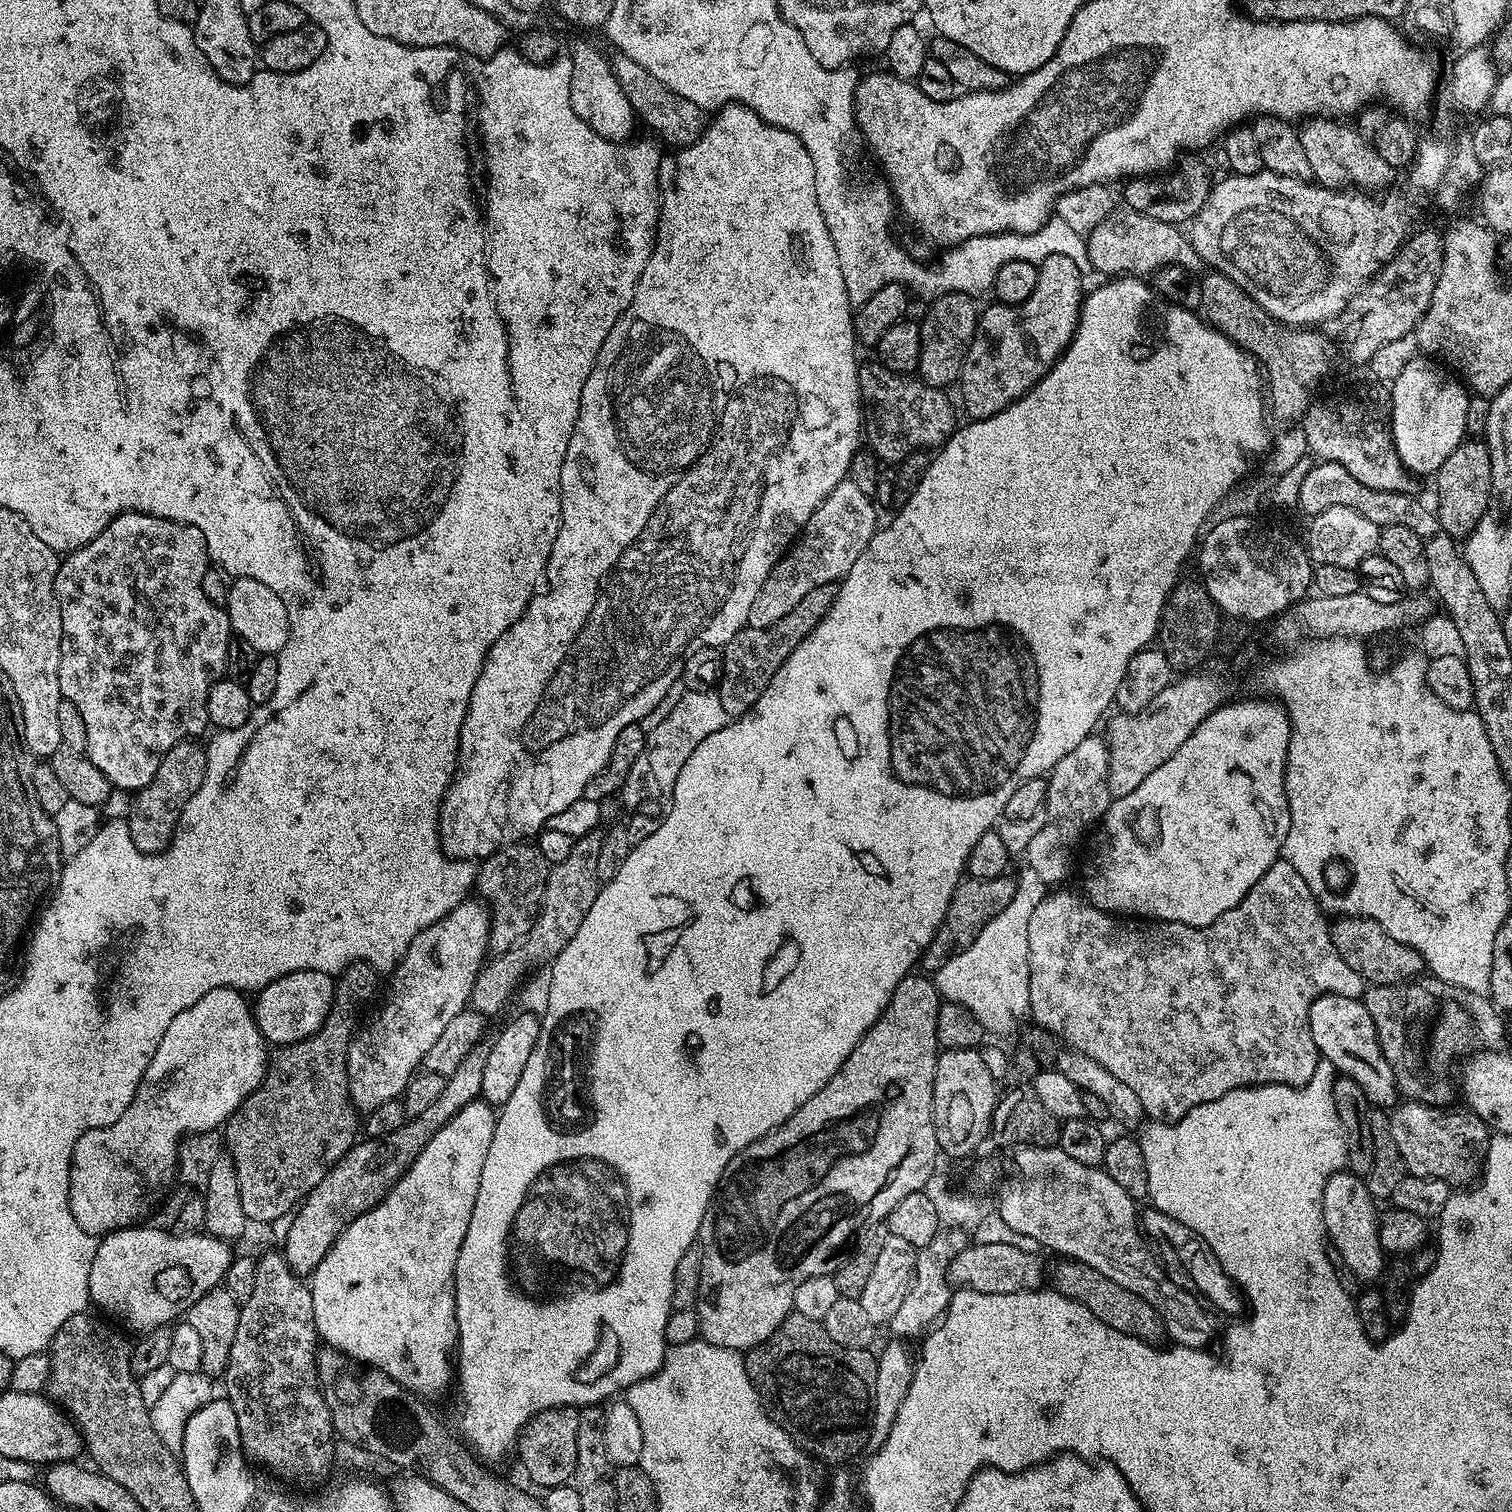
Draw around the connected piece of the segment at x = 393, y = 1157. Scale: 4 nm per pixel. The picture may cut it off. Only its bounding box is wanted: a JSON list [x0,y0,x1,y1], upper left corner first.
[282,1043,491,1277]

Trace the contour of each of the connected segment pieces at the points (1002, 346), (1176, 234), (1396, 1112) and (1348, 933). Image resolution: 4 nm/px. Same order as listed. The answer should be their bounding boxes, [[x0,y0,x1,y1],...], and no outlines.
[[958,252,1086,420],[1086,210,1202,278],[1388,1100,1490,1186],[1331,916,1425,985]]

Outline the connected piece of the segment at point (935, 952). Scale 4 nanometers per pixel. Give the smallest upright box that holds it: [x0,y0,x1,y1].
[918,875,1014,973]

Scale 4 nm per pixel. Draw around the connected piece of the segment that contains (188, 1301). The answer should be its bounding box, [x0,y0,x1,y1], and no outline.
[90,1226,234,1334]

